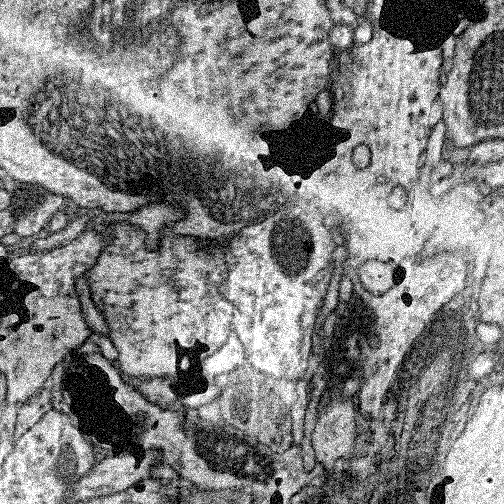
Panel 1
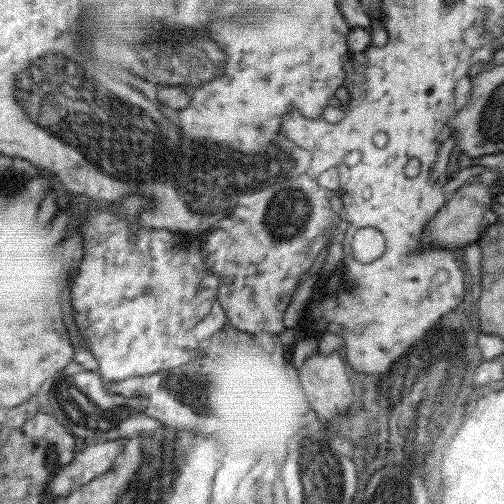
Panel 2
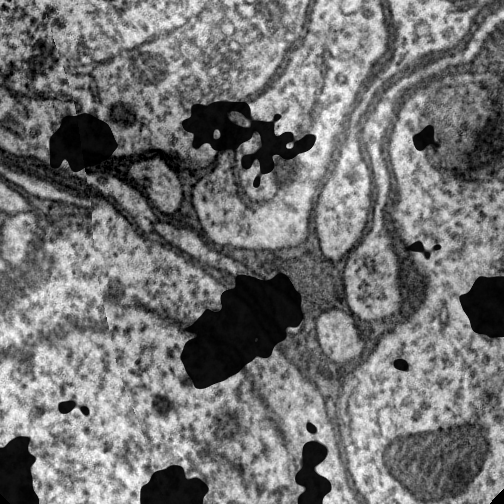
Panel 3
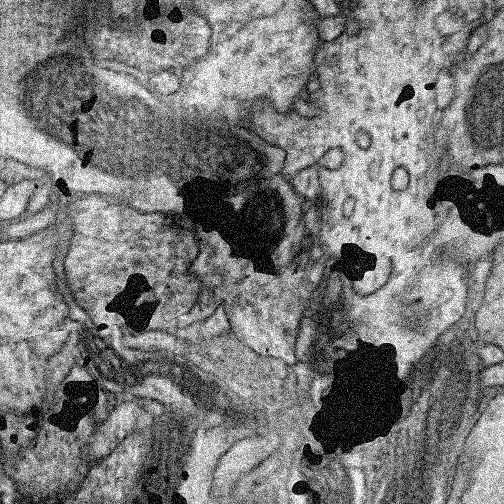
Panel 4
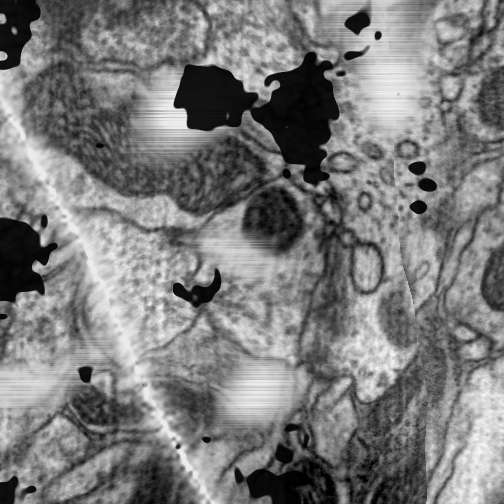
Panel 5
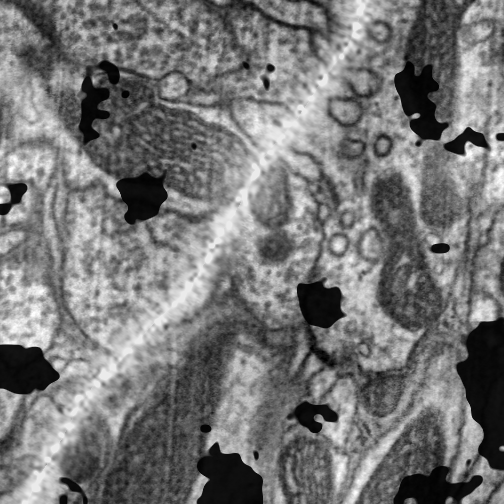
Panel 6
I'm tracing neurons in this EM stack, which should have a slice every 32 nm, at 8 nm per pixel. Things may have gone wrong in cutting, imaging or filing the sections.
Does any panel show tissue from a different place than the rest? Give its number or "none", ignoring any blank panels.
3

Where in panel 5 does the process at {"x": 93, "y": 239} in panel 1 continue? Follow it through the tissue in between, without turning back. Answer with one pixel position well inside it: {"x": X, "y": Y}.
{"x": 41, "y": 348}

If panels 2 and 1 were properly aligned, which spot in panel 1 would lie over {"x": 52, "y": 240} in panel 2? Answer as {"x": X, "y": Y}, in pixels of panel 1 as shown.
{"x": 63, "y": 239}

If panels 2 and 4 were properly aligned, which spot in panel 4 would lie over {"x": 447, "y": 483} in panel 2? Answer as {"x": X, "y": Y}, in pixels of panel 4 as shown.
{"x": 463, "y": 478}

